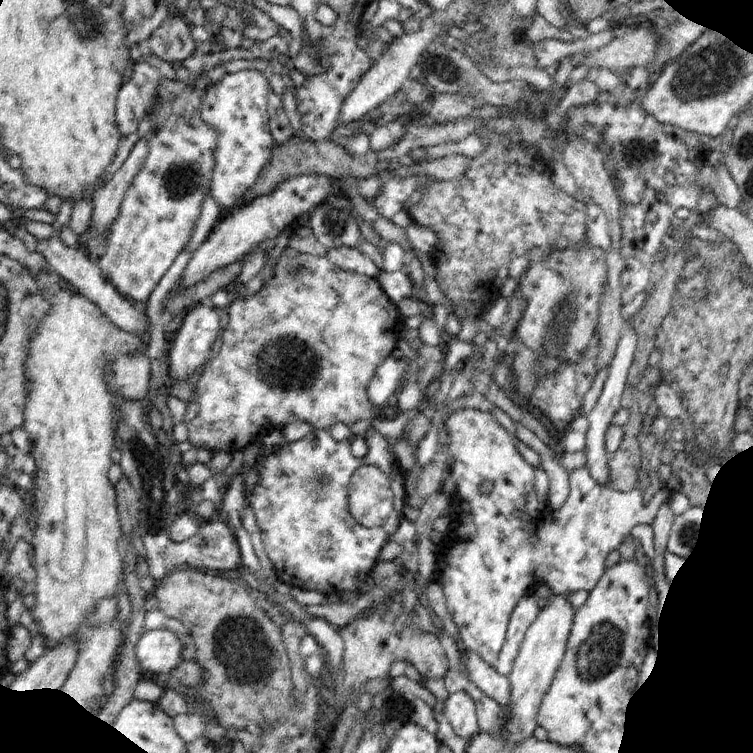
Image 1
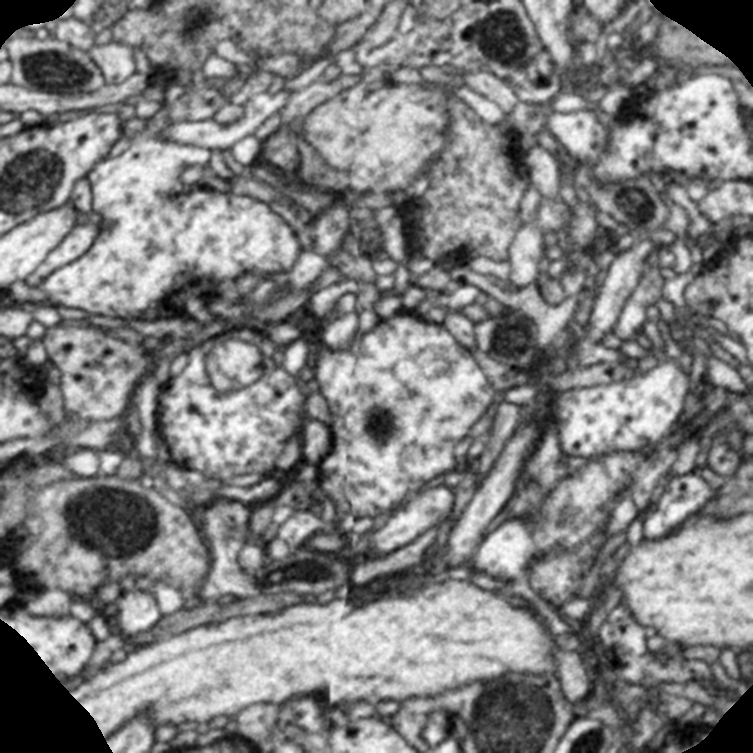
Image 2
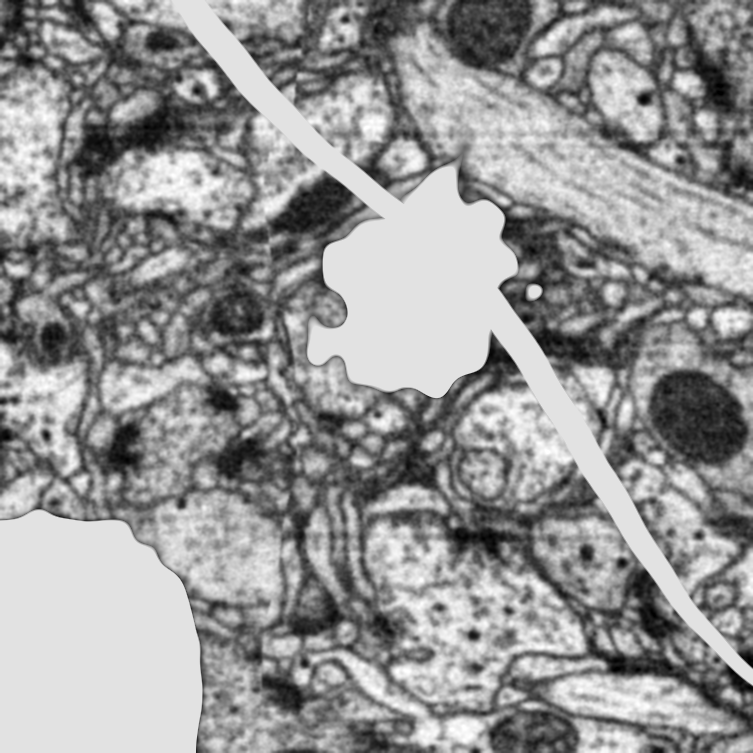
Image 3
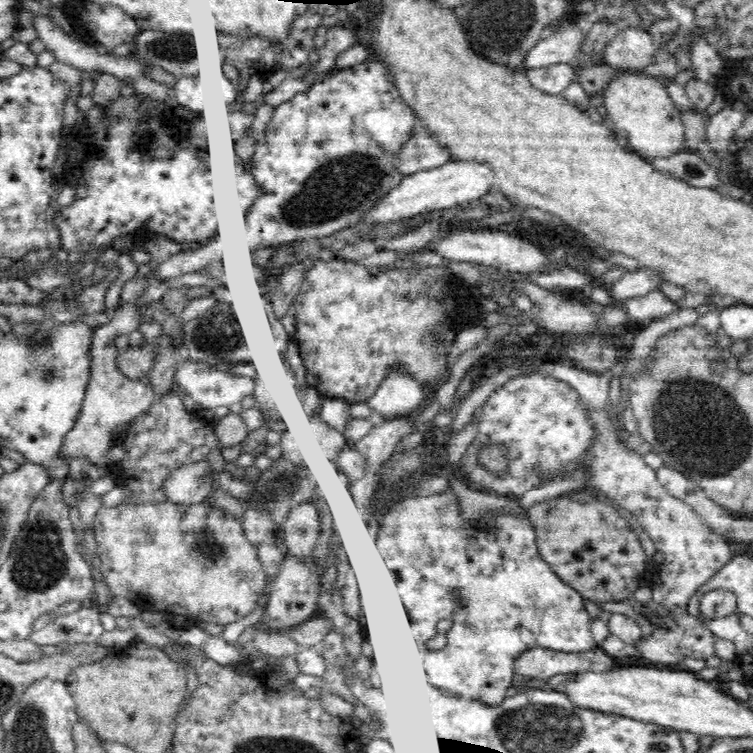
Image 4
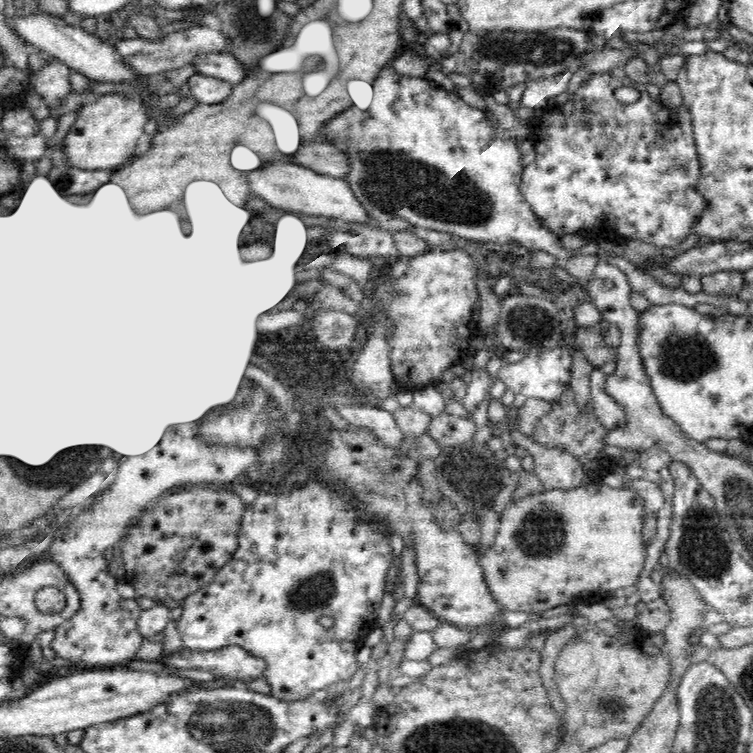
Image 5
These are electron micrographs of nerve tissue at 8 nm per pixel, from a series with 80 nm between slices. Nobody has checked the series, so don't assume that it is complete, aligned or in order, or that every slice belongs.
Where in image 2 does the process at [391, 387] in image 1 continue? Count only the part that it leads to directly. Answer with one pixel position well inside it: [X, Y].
[337, 332]

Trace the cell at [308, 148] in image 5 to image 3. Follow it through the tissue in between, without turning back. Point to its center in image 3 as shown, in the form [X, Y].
[403, 157]

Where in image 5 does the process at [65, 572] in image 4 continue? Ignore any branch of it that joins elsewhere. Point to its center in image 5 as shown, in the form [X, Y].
[698, 546]

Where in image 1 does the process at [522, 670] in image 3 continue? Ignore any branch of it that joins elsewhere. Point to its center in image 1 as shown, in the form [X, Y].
[526, 609]

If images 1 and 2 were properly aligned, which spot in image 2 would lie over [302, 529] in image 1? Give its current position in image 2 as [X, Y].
[220, 433]

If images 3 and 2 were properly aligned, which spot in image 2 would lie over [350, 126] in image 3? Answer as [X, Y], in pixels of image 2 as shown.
[558, 556]

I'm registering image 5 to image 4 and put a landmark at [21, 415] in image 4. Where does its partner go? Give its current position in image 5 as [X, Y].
[718, 403]

